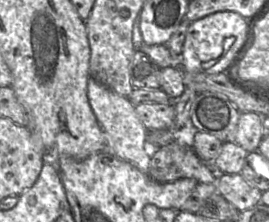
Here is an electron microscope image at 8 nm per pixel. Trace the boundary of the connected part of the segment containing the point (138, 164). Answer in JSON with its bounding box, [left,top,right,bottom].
[87,77,151,174]

